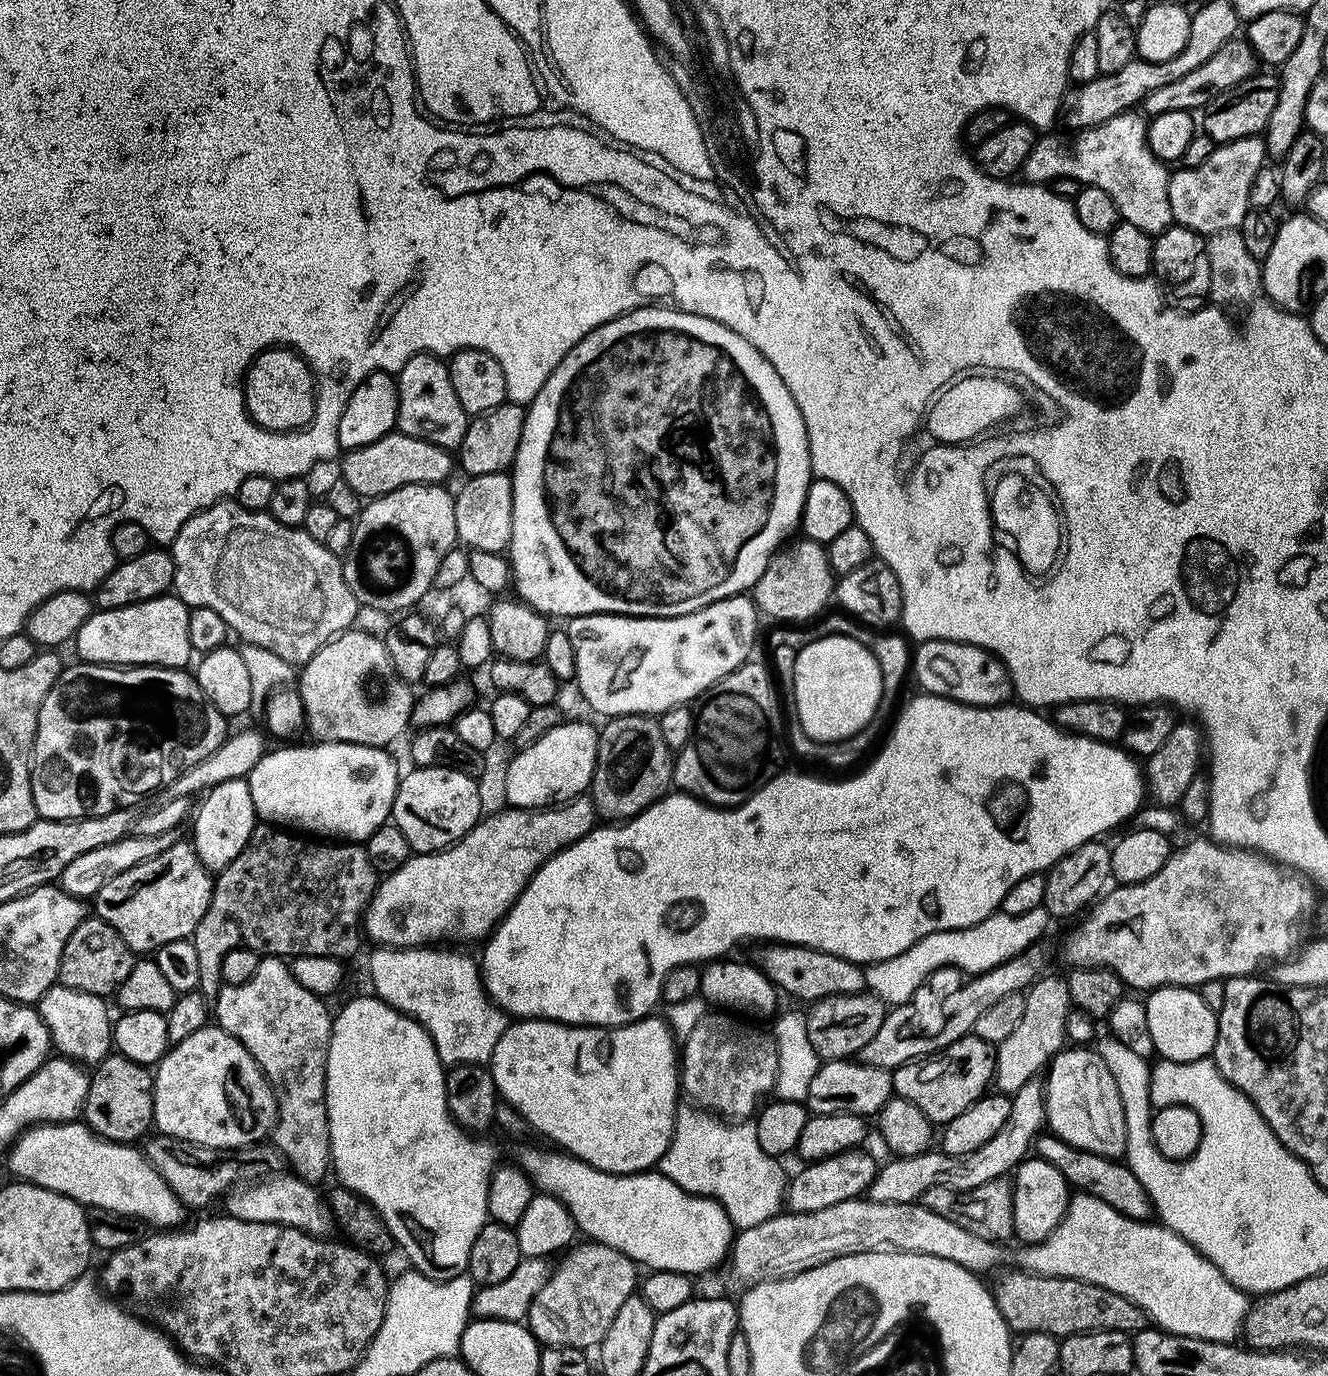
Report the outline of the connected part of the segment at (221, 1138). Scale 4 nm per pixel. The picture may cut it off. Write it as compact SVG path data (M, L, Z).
M212 1022L205 1024L202 1030L194 1030L194 1034L186 1034L182 1042L169 1047L167 1054L155 1065L152 1093L155 1131L191 1144L200 1144L203 1148L247 1150L259 1145L259 1140L267 1141L278 1119L276 1089L258 1062L254 1062L250 1050L246 1050L238 1038Z

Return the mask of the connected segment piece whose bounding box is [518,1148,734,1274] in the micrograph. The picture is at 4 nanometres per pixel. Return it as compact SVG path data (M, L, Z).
M524 1148L520 1152L520 1160L518 1159L519 1167L523 1168L526 1175L532 1179L533 1185L545 1196L557 1196L559 1200L566 1206L566 1210L570 1210L570 1214L574 1218L577 1229L581 1233L584 1232L589 1241L597 1244L605 1244L614 1250L618 1250L622 1254L626 1254L631 1260L635 1260L637 1265L643 1266L645 1269L653 1272L687 1272L689 1274L697 1274L696 1272L708 1272L711 1268L716 1268L725 1263L726 1257L732 1247L734 1239L734 1225L731 1218L726 1214L726 1210L721 1204L709 1198L709 1196L695 1196L686 1190L682 1190L682 1186L678 1186L674 1182L670 1182L670 1178L666 1178L659 1170L649 1170L646 1172L635 1172L634 1174L626 1174L619 1176L613 1172L603 1172L594 1166L585 1164L576 1156L569 1156L563 1150L552 1150L556 1152L547 1152L544 1148Z

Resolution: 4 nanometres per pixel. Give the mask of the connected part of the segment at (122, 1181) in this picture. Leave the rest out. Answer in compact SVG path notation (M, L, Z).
M83 1122L38 1124L29 1128L21 1132L6 1159L17 1181L54 1190L88 1208L130 1216L145 1225L153 1224L151 1227L156 1230L172 1230L185 1223L184 1203L139 1147L104 1140Z

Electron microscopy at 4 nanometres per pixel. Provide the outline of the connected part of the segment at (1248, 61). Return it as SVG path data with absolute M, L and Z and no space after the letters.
M1233 38L1230 42L1226 42L1226 46L1222 46L1222 50L1218 50L1218 54L1214 54L1214 58L1210 58L1210 62L1198 66L1198 70L1190 70L1186 78L1178 78L1178 82L1170 82L1170 86L1162 86L1154 90L1154 94L1145 98L1142 108L1149 117L1166 114L1170 110L1183 112L1200 110L1215 96L1230 90L1230 86L1238 86L1238 82L1257 75L1257 72L1256 51L1252 49L1247 39Z

